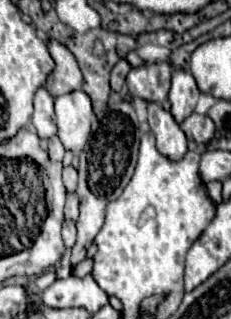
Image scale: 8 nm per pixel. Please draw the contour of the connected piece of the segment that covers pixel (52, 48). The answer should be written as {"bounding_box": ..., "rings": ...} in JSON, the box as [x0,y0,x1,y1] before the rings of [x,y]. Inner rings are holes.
{"bounding_box":[47,40,83,98],"rings":[[[49,40],[49,52],[55,60],[55,70],[47,78],[47,92],[57,98],[61,94],[69,94],[83,86],[83,76],[75,56],[57,40]]]}

